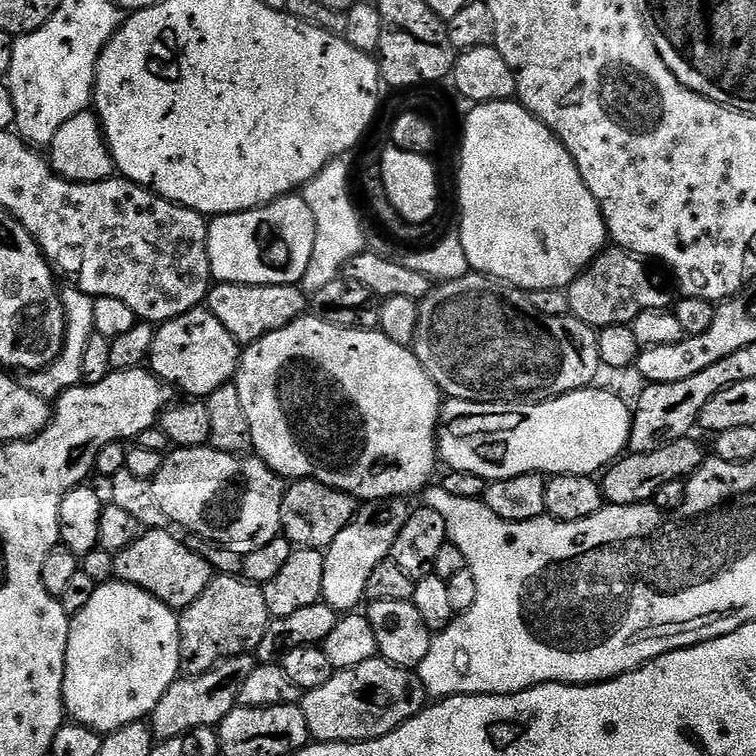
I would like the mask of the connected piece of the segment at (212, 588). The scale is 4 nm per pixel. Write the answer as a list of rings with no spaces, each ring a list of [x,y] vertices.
[[[239,574],[213,575],[210,586],[206,586],[206,590],[198,596],[197,601],[183,609],[179,613],[179,617],[180,670],[186,676],[206,674],[212,668],[217,668],[223,660],[255,653],[258,642],[262,642],[262,634],[266,634],[270,619],[263,587],[258,584],[251,584]]]

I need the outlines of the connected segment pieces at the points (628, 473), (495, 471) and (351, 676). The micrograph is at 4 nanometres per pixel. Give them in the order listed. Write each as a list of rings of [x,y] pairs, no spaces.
[[[692,439],[675,440],[653,452],[632,452],[617,459],[602,476],[605,501],[618,506],[647,504],[656,497],[658,490],[666,482],[692,477],[706,459],[703,446]]]
[[[589,386],[577,392],[559,396],[553,400],[537,400],[535,402],[521,402],[518,404],[475,404],[469,400],[449,399],[440,409],[438,456],[443,463],[444,460],[448,463],[447,467],[451,471],[478,474],[486,482],[501,480],[502,478],[514,478],[518,474],[530,474],[531,472],[547,474],[549,477],[590,476],[607,469],[628,448],[628,439],[630,438],[630,430],[632,429],[632,414],[633,409],[630,407],[630,404],[627,404],[622,397],[615,396],[612,392],[603,392],[600,386]]]
[[[377,658],[362,662],[362,666],[333,671],[330,682],[307,689],[299,703],[302,714],[306,714],[309,737],[322,744],[359,744],[361,740],[377,740],[414,718],[426,706],[429,694],[419,675],[413,669],[399,668],[389,660]]]

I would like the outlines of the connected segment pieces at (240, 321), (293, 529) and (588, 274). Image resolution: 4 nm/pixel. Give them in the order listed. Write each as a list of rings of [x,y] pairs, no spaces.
[[[213,283],[208,289],[206,307],[209,312],[234,334],[242,346],[258,342],[282,326],[300,319],[310,308],[310,296],[303,287],[294,284],[222,284]]]
[[[298,480],[289,483],[282,498],[282,518],[280,527],[283,539],[296,548],[319,548],[327,550],[346,530],[348,523],[356,517],[358,501],[356,497],[346,494],[337,488],[326,486],[317,480]]]
[[[619,246],[605,247],[604,251],[580,273],[566,291],[570,298],[570,313],[593,328],[609,328],[619,324],[631,325],[638,314],[646,310],[668,308],[668,292],[652,277],[645,257],[637,256]]]

